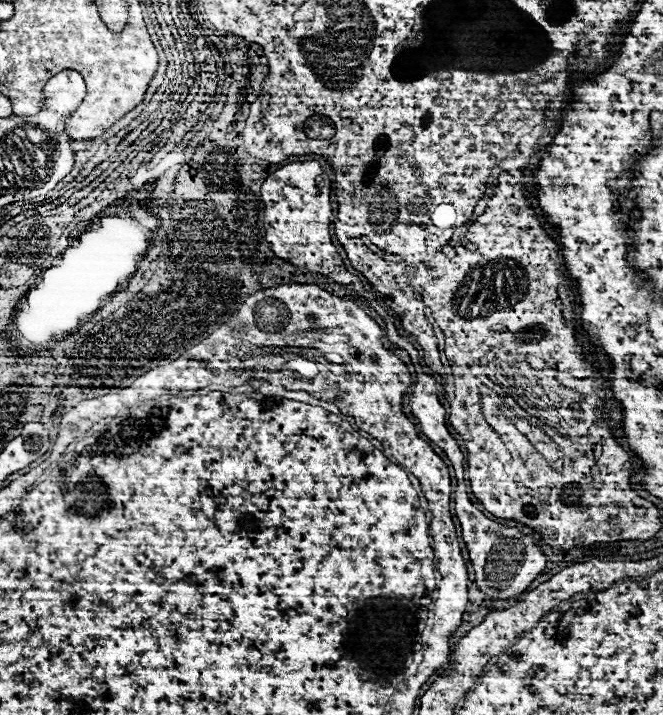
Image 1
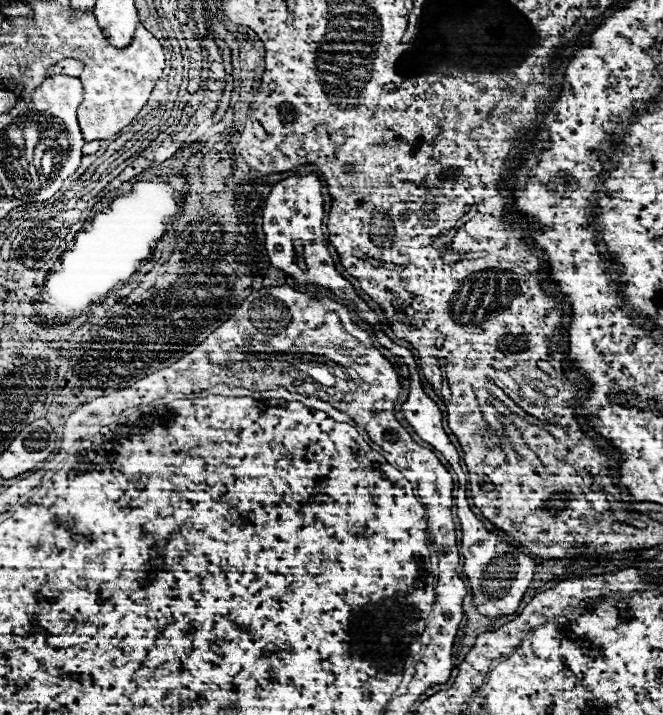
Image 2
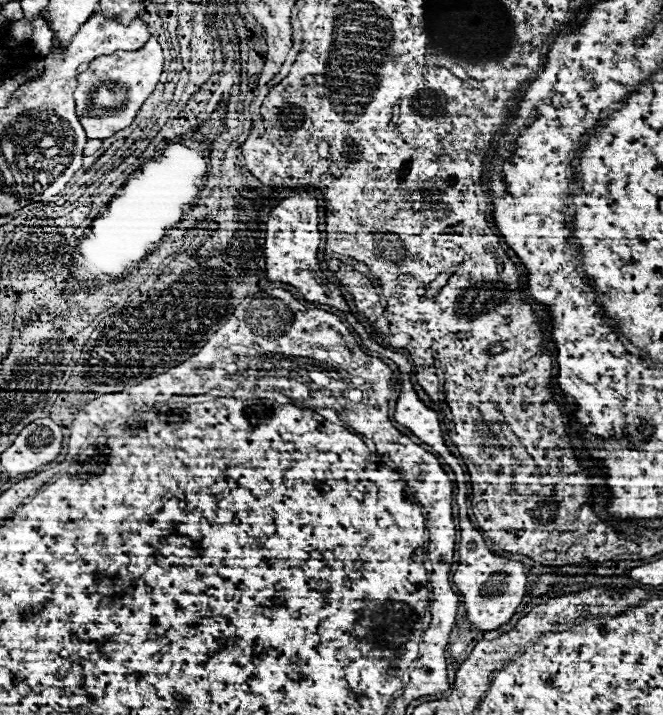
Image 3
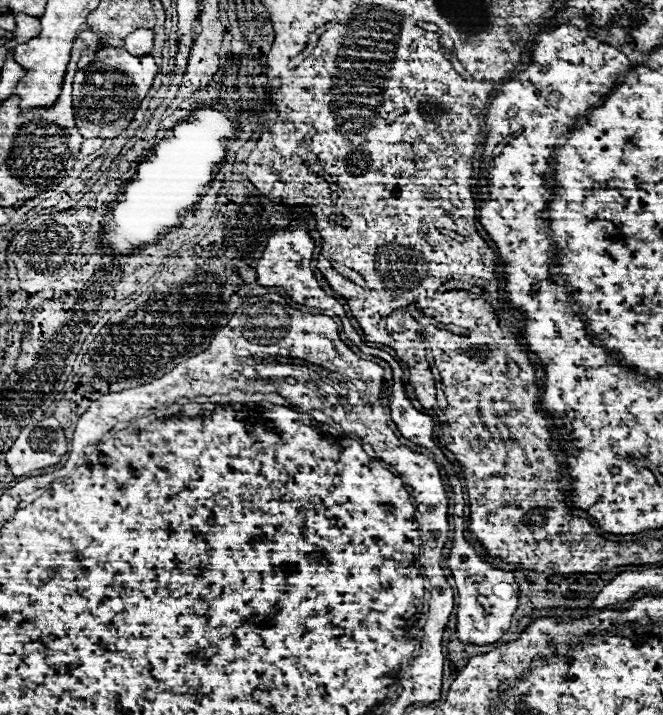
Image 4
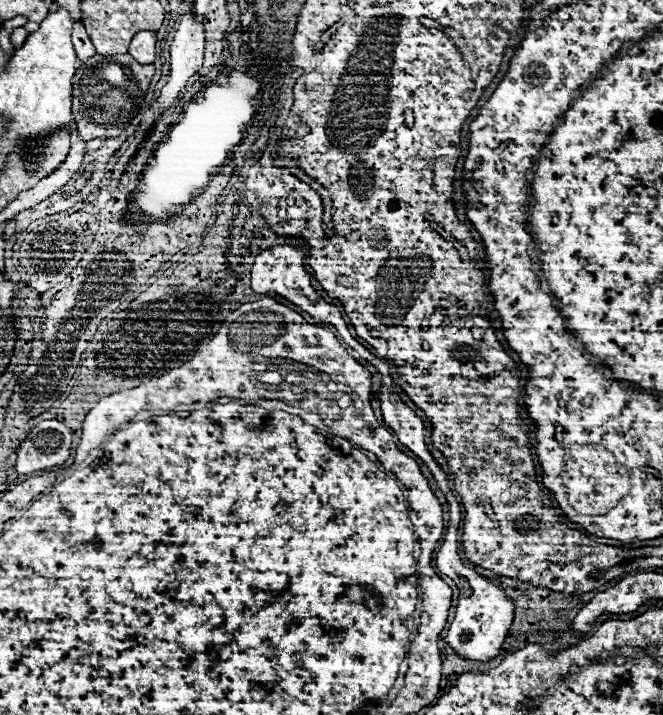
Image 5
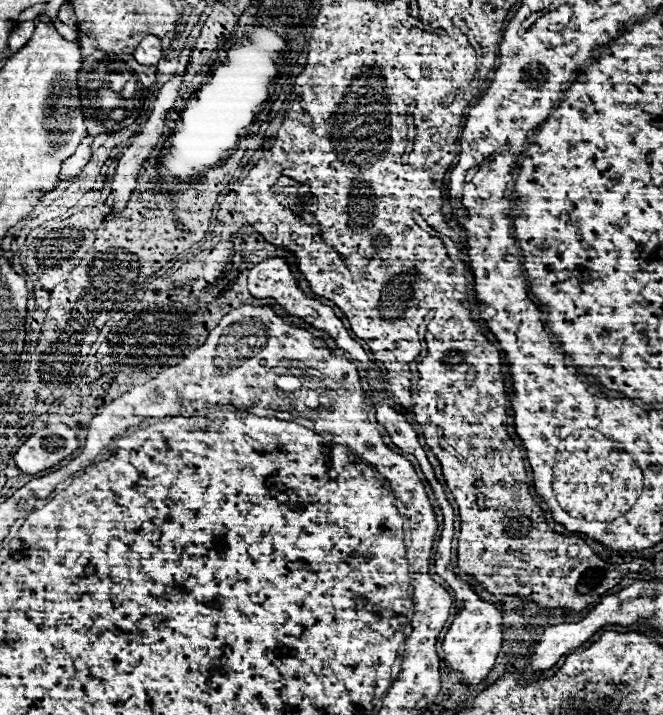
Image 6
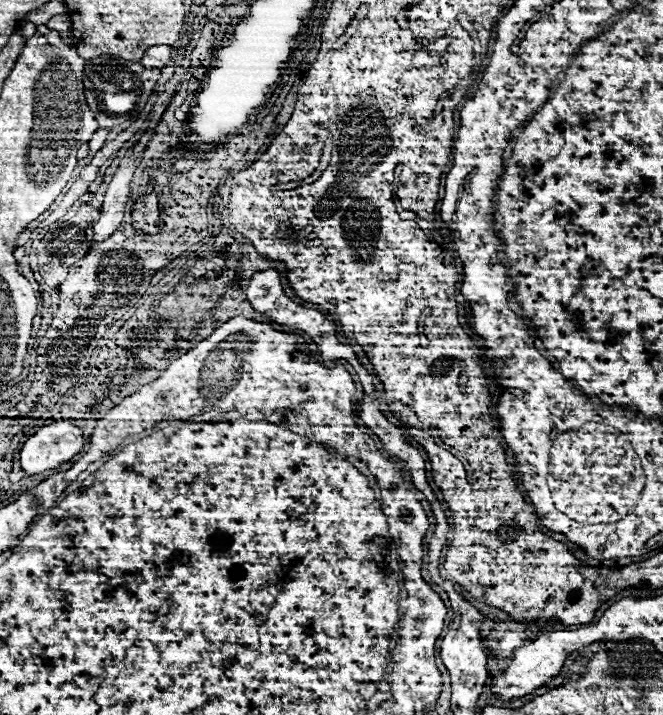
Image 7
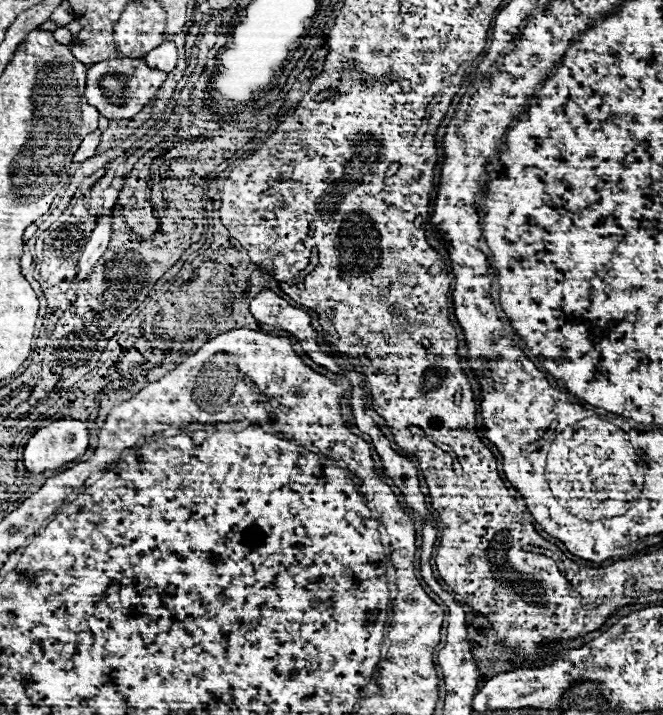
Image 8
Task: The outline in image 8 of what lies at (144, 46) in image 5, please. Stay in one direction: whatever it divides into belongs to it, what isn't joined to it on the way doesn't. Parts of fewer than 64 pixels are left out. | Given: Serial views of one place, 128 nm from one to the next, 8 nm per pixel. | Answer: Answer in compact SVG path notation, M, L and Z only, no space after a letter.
M164 42L158 48L150 50L144 56L144 60L146 60L146 64L150 68L156 68L156 70L162 70L162 72L172 72L176 68L176 64L178 64L176 44L174 42Z

